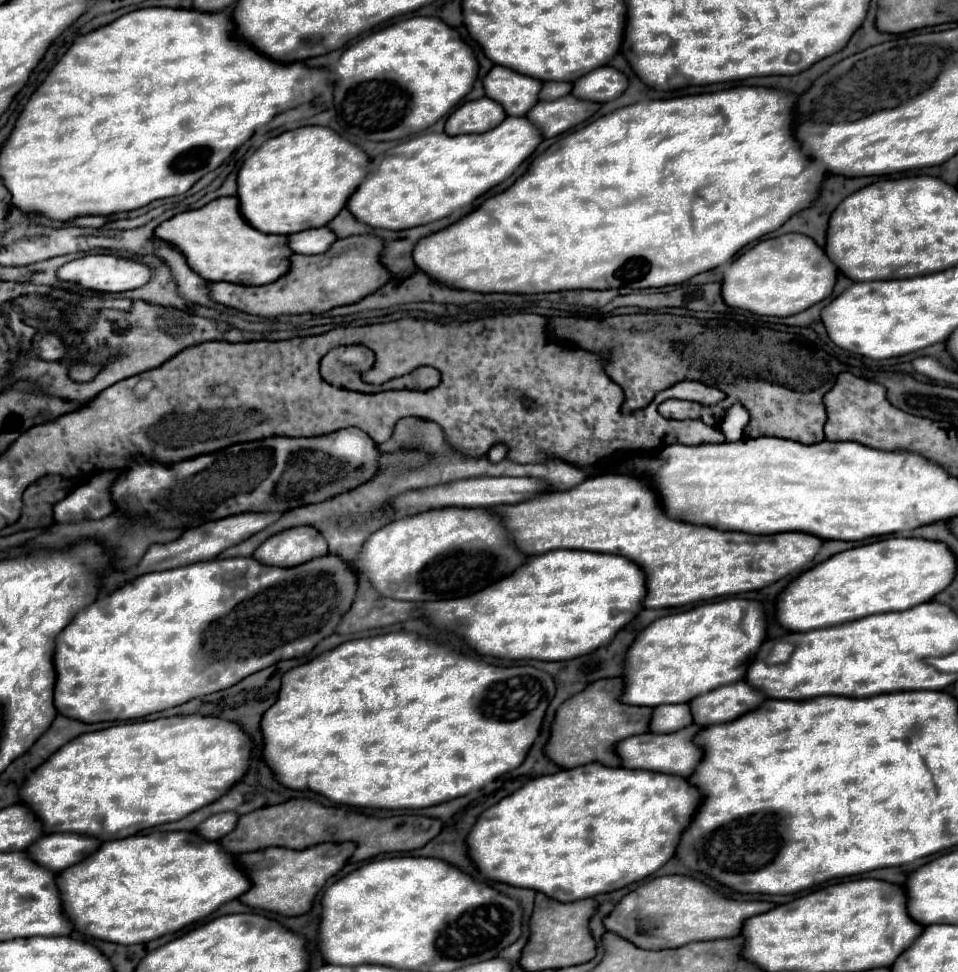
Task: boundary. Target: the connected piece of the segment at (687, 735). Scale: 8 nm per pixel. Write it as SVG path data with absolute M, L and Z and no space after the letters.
M690 726L686 730L678 730L674 734L638 734L624 738L614 746L618 752L618 758L622 760L624 768L636 768L636 770L654 770L662 774L676 774L676 776L690 776L694 772L694 766L698 766L698 758L702 758L702 752L698 746L694 746L692 738L698 732L698 726Z

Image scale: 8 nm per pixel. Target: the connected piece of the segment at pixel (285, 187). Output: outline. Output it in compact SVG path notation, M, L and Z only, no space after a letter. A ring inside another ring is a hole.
M304 126L296 130L288 130L276 138L266 140L252 156L248 156L238 172L238 202L242 218L260 232L266 234L294 234L310 228L320 228L338 214L346 206L346 198L358 188L362 182L362 174L366 174L368 156L354 146L352 142L338 136L334 130L326 126Z

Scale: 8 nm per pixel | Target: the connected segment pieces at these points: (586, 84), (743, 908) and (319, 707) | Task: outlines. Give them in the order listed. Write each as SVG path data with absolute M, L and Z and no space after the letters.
M602 66L598 70L592 70L590 74L584 74L574 82L572 94L576 98L604 104L608 100L618 98L626 90L628 82L626 76L614 68Z
M662 876L640 884L628 892L614 910L604 918L604 928L632 942L638 948L662 950L680 948L698 940L734 938L740 934L742 922L774 908L770 902L736 902L716 894L710 886L688 876Z
M392 632L384 636L374 638L360 638L350 640L334 650L322 652L320 656L290 668L282 676L282 686L278 692L278 700L264 712L260 720L260 732L262 732L262 754L264 762L274 772L276 780L290 788L290 790L304 790L310 788L322 796L326 796L332 802L348 804L348 806L360 806L360 808L384 808L384 810L398 810L398 808L428 808L436 806L448 800L454 800L458 796L466 796L468 792L484 788L488 782L496 780L500 774L518 768L528 748L534 744L540 724L544 718L544 712L548 708L548 702L554 698L554 680L550 674L536 670L532 666L492 666L482 660L466 658L464 654L446 648L442 644L434 644L426 638L420 638L416 634L406 632Z

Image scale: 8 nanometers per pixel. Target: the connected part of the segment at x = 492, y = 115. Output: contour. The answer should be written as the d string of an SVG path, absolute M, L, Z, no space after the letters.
M480 98L458 106L446 120L444 132L448 136L458 134L472 134L472 132L486 132L498 126L506 118L502 106L498 102L490 102L490 98Z

